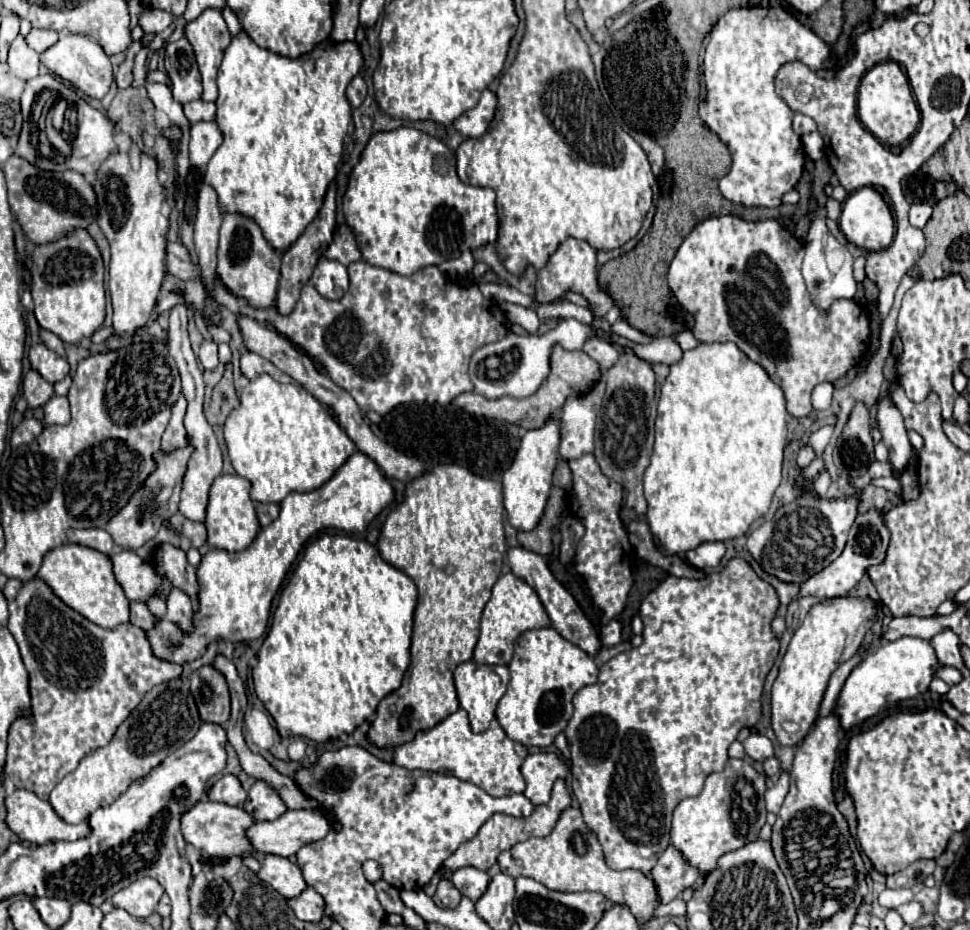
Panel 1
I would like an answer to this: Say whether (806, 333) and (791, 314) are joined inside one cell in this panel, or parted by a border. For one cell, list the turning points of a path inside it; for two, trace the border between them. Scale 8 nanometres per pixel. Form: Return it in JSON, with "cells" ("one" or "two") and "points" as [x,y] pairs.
{"cells":"one","points":[[791,325]]}

